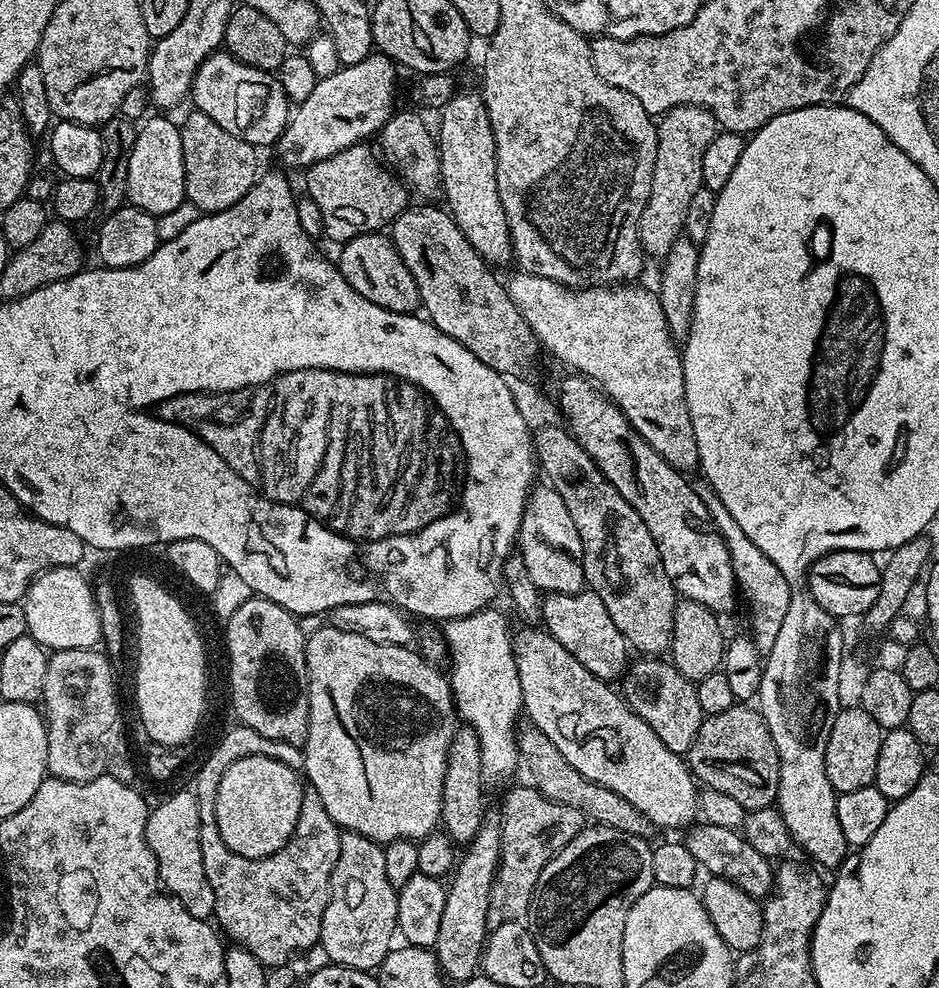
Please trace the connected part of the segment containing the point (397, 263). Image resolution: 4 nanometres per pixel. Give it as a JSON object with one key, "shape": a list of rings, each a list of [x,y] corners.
{"shape":[[[367,232],[353,240],[343,241],[338,259],[338,267],[342,278],[362,294],[362,298],[370,298],[378,306],[395,312],[415,313],[421,307],[418,286],[414,282],[414,274],[402,262],[398,250],[391,239],[380,232]]]}

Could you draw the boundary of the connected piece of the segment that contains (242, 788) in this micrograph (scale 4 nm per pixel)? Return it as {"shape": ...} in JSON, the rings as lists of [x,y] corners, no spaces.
{"shape":[[[248,755],[231,763],[215,795],[215,821],[228,849],[251,860],[270,857],[291,838],[301,813],[305,785],[299,773],[266,755]]]}

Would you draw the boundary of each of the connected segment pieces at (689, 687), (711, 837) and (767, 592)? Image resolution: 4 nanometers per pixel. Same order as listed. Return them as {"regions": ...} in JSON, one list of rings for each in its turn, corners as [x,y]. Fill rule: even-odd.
{"regions":[[[[655,657],[636,659],[629,663],[622,677],[625,702],[632,707],[634,714],[638,714],[638,718],[642,718],[642,722],[646,722],[658,734],[670,750],[685,755],[693,744],[704,717],[695,683],[685,678],[671,661]]],[[[696,822],[687,829],[682,843],[694,854],[697,865],[708,871],[709,877],[717,876],[726,882],[734,882],[746,894],[757,898],[764,898],[771,893],[774,887],[774,868],[769,857],[758,854],[750,842],[746,842],[737,829],[728,829],[726,826],[716,826],[707,822]]],[[[697,481],[693,488],[695,493],[701,498],[704,505],[707,506],[707,512],[712,518],[716,527],[716,532],[726,542],[727,552],[730,554],[731,568],[734,570],[736,583],[741,591],[746,592],[750,600],[752,610],[752,632],[751,639],[754,640],[756,648],[761,652],[767,652],[774,646],[774,641],[778,638],[779,627],[786,618],[786,612],[790,606],[790,586],[783,577],[778,566],[774,565],[772,559],[766,557],[764,551],[759,550],[745,533],[742,526],[730,515],[730,510],[726,509],[722,500],[718,498],[717,492],[709,487],[707,481]]]]}

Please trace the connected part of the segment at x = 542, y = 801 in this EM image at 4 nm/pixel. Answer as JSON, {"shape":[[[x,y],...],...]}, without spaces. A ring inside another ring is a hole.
{"shape":[[[513,787],[500,804],[500,866],[492,883],[489,929],[527,917],[538,874],[542,874],[546,862],[554,859],[586,827],[585,814],[574,806],[548,800],[538,789]]]}

